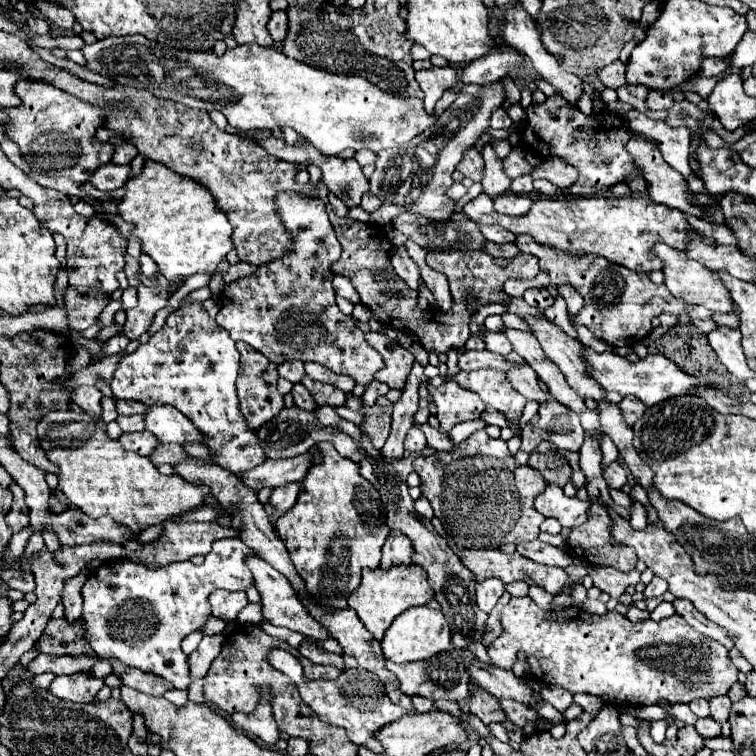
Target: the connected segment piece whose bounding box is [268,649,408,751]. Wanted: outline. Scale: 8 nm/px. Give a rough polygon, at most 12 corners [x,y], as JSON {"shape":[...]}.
{"shape":[[288,651],[272,665],[304,703],[348,739],[382,751],[378,727],[408,713],[362,667],[308,681]]}

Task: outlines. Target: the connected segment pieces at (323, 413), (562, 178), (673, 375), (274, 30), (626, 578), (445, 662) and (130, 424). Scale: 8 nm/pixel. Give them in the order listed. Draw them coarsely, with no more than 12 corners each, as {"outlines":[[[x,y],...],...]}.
{"outlines":[[[318,405],[314,415],[324,427],[340,431],[342,417],[332,405]],[[544,159],[530,173],[560,189],[574,185],[578,173],[562,159]],[[582,349],[604,391],[646,407],[706,385],[662,355]],[[274,11],[268,21],[268,33],[276,43],[286,35],[284,11]],[[590,567],[594,585],[612,597],[640,581],[640,571]],[[464,657],[392,663],[406,695],[460,701],[468,695]],[[118,415],[122,431],[142,431],[142,415]]]}

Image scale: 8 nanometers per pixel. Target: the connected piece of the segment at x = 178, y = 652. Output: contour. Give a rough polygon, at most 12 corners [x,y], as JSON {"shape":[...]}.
{"shape":[[238,537],[198,567],[100,565],[82,587],[94,653],[176,689],[212,591],[254,585]]}

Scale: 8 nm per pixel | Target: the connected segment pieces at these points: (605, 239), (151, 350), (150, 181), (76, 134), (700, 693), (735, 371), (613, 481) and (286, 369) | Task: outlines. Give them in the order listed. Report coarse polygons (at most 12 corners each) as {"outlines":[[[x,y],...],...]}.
{"outlines":[[[640,197],[538,199],[526,215],[464,205],[476,223],[638,273],[662,269],[674,209]],[[202,303],[120,359],[118,399],[176,407],[238,475],[266,453],[240,355]],[[146,161],[118,203],[170,283],[232,249],[202,185]],[[20,79],[4,133],[36,175],[86,183],[110,161],[102,111]],[[504,605],[490,661],[618,709],[724,695],[728,649],[680,615]],[[718,325],[710,347],[740,381],[754,377],[742,351],[740,329]],[[620,461],[606,465],[604,479],[610,489],[622,489],[626,471]],[[286,361],[280,377],[298,383],[306,375],[302,361]]]}

